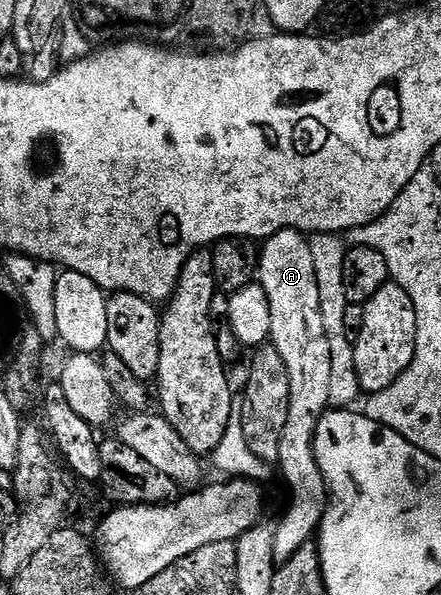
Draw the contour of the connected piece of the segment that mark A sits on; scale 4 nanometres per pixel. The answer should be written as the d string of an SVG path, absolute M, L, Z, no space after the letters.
M283 229L267 238L258 253L258 284L263 287L270 303L270 345L277 349L278 355L285 361L289 373L290 395L289 414L285 430L282 431L278 468L286 484L292 488L292 502L284 509L280 522L275 522L273 535L273 559L283 563L298 551L298 547L309 544L320 528L326 508L326 490L324 476L316 465L316 456L312 454L312 437L316 434L318 423L329 408L330 399L330 343L320 310L318 299L318 279L314 279L314 255L310 255L309 238L294 229Z

